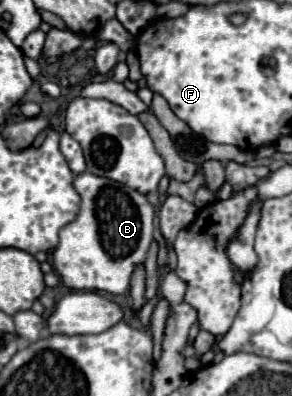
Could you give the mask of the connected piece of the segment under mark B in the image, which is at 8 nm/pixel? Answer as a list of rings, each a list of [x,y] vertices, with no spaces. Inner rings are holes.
[[[92,173],[78,175],[74,187],[82,197],[80,213],[60,231],[60,243],[52,253],[54,271],[70,289],[126,295],[132,273],[146,261],[152,243],[154,207],[146,195]]]

